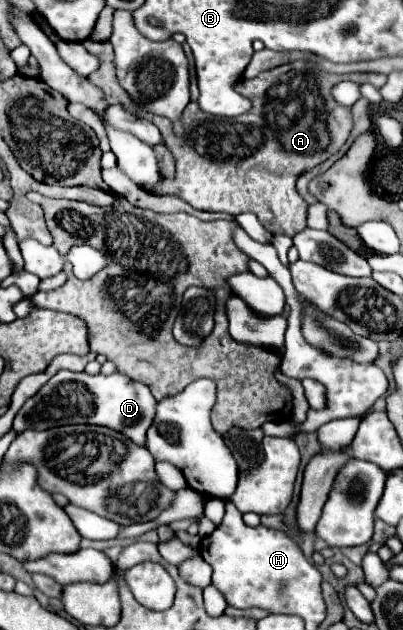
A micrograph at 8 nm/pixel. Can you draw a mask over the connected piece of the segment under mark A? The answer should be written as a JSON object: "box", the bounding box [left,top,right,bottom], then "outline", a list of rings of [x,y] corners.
{"box":[163,60,387,236],"outline":[[[297,60],[289,62],[271,70],[261,72],[259,76],[251,80],[239,80],[235,84],[235,90],[241,92],[241,96],[249,98],[253,102],[251,112],[241,114],[237,118],[237,148],[229,148],[229,152],[217,152],[217,148],[197,148],[197,144],[181,144],[174,131],[169,136],[163,136],[163,144],[169,149],[175,160],[175,176],[167,180],[167,192],[177,194],[185,202],[189,202],[197,210],[209,210],[209,212],[227,212],[227,214],[243,214],[253,212],[269,228],[271,234],[287,234],[295,236],[297,232],[307,228],[307,202],[299,196],[295,182],[301,174],[315,168],[317,164],[325,162],[333,154],[339,152],[339,148],[347,142],[353,118],[351,108],[345,108],[337,104],[331,96],[331,88],[343,80],[353,82],[371,82],[377,88],[381,88],[387,82],[387,76],[383,74],[327,74],[319,70],[313,62]]]}

